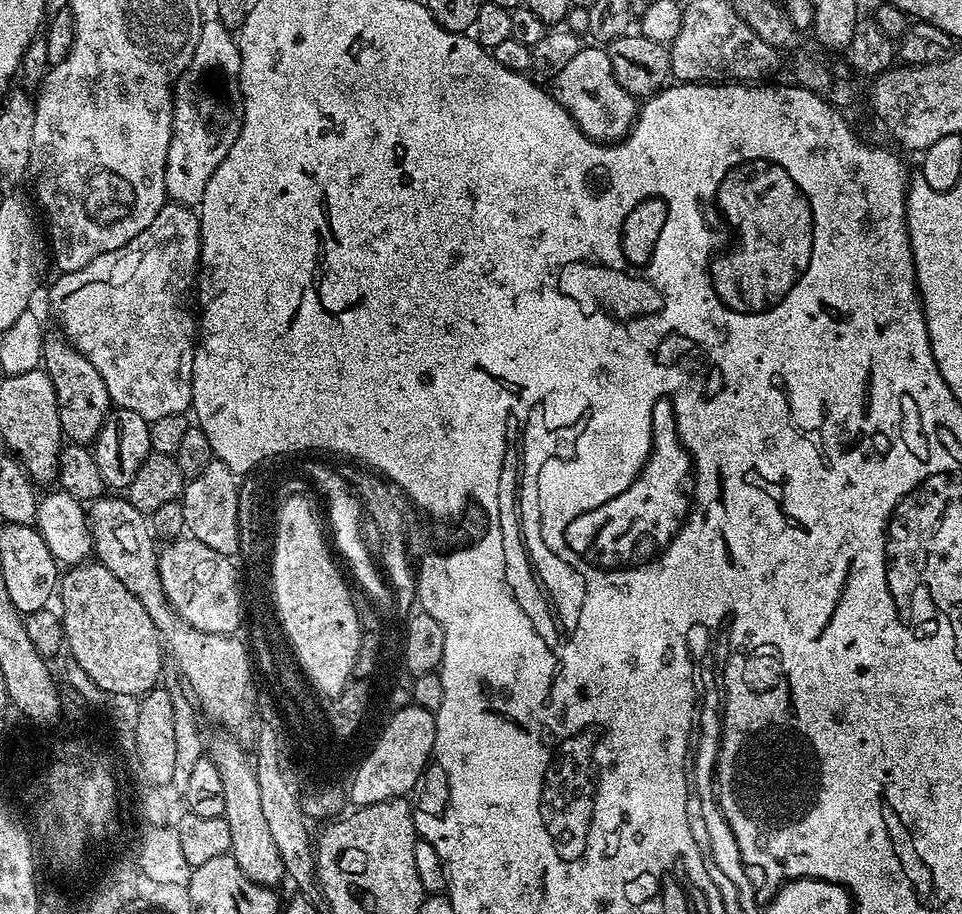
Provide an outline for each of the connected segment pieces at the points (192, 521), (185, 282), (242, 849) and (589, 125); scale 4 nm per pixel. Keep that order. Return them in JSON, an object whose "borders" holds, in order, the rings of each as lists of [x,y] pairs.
{"borders":[[[[214,458],[210,466],[198,474],[198,478],[185,483],[182,497],[187,535],[198,542],[206,542],[210,550],[218,550],[218,554],[231,557],[240,552],[239,526],[242,523],[242,509],[234,478],[230,466]]],[[[168,202],[168,203],[165,203],[165,206],[164,206],[164,208],[163,208],[163,209],[162,209],[162,210],[158,210],[158,218],[154,218],[154,222],[150,222],[150,226],[146,226],[146,230],[142,230],[142,234],[138,234],[138,238],[130,238],[130,242],[126,242],[126,246],[122,246],[122,247],[121,247],[121,248],[119,248],[119,249],[118,249],[118,250],[110,250],[110,251],[109,251],[109,252],[103,252],[103,253],[102,253],[102,254],[98,254],[98,258],[94,258],[94,262],[90,262],[90,263],[89,263],[89,264],[87,264],[87,265],[86,265],[86,266],[82,266],[82,270],[74,270],[74,271],[73,271],[73,272],[65,272],[65,273],[63,273],[63,274],[60,274],[60,275],[57,275],[57,276],[56,276],[56,277],[55,277],[55,278],[56,278],[56,279],[57,279],[57,280],[56,280],[56,281],[54,281],[54,282],[53,282],[53,284],[52,284],[52,289],[50,289],[50,290],[49,290],[49,292],[48,292],[48,304],[49,304],[49,306],[50,306],[50,307],[52,307],[52,312],[53,312],[53,314],[54,314],[54,315],[56,315],[56,320],[57,320],[57,322],[58,322],[58,323],[60,323],[60,324],[57,324],[57,325],[58,325],[58,328],[59,328],[59,331],[61,331],[61,332],[63,332],[63,333],[64,333],[64,335],[65,335],[65,336],[67,336],[67,338],[68,338],[68,340],[69,340],[69,342],[70,342],[70,343],[71,343],[71,344],[73,344],[73,346],[75,346],[75,347],[76,347],[76,348],[77,348],[77,350],[78,350],[78,351],[80,351],[80,352],[81,352],[81,354],[82,354],[82,355],[83,355],[83,356],[85,356],[85,357],[86,357],[86,358],[90,358],[90,362],[94,362],[94,370],[98,370],[98,374],[102,374],[102,382],[106,382],[106,390],[107,390],[107,391],[108,391],[108,393],[109,393],[109,394],[110,394],[110,398],[111,398],[111,399],[112,399],[112,403],[113,403],[113,405],[115,405],[115,407],[117,407],[117,408],[125,408],[125,409],[126,409],[126,410],[134,410],[134,414],[142,414],[142,418],[146,418],[146,419],[147,419],[147,420],[149,420],[149,421],[150,421],[150,422],[151,422],[151,421],[153,421],[153,420],[157,420],[157,419],[158,419],[158,418],[166,418],[166,414],[178,414],[178,415],[179,415],[179,416],[183,416],[183,415],[185,415],[185,413],[187,413],[187,412],[188,412],[188,411],[189,411],[189,409],[191,409],[191,406],[192,406],[192,375],[193,375],[193,374],[194,374],[194,354],[195,354],[195,353],[196,353],[196,346],[197,346],[197,341],[196,341],[196,339],[197,339],[197,336],[198,336],[198,316],[197,316],[197,313],[195,313],[195,314],[194,314],[194,313],[192,313],[192,292],[193,292],[193,296],[194,296],[194,289],[195,289],[195,288],[196,288],[196,287],[197,287],[197,284],[198,284],[198,269],[199,269],[199,267],[200,267],[200,218],[199,218],[199,215],[197,215],[197,213],[196,213],[196,212],[195,212],[195,211],[193,211],[193,209],[192,209],[192,208],[191,208],[191,207],[189,207],[189,205],[187,205],[187,204],[173,204],[173,203],[171,203],[171,202]]],[[[235,735],[216,736],[210,740],[210,759],[218,766],[218,774],[222,774],[222,794],[226,794],[226,810],[223,818],[230,826],[232,838],[232,860],[238,862],[241,877],[245,881],[253,880],[256,884],[265,884],[272,888],[281,879],[285,879],[282,857],[277,843],[270,834],[269,823],[262,814],[262,797],[256,777],[256,765],[244,753],[244,748],[235,740]]],[[[581,46],[578,54],[574,54],[571,60],[562,70],[558,70],[558,74],[551,81],[550,93],[561,106],[570,114],[570,118],[574,118],[576,125],[585,132],[591,140],[597,140],[599,144],[610,144],[619,142],[632,131],[632,125],[636,122],[638,115],[637,97],[629,94],[626,89],[618,82],[618,78],[614,78],[614,70],[610,66],[610,58],[607,51],[600,46],[592,46],[596,48],[588,48]]]]}

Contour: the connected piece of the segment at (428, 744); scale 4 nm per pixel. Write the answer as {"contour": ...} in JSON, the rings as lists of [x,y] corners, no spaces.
{"contour":[[[408,703],[383,723],[378,734],[380,745],[376,746],[372,757],[367,759],[367,764],[360,768],[356,786],[350,791],[353,805],[356,806],[404,798],[419,785],[424,770],[432,759],[436,714],[417,704]]]}

